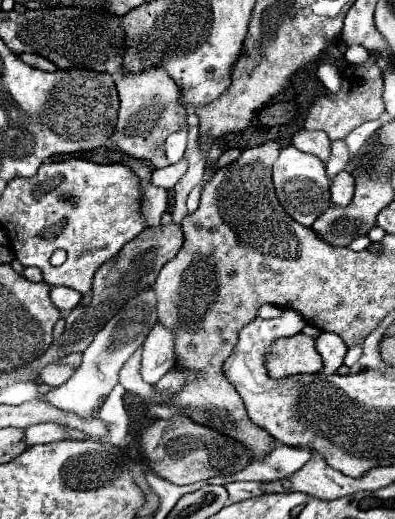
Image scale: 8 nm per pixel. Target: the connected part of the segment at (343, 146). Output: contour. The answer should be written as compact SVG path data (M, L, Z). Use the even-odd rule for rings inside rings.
M337 139L333 141L333 151L331 151L331 157L327 161L327 175L329 177L335 177L339 171L345 169L345 165L349 163L349 151L347 151L347 143L345 139Z

